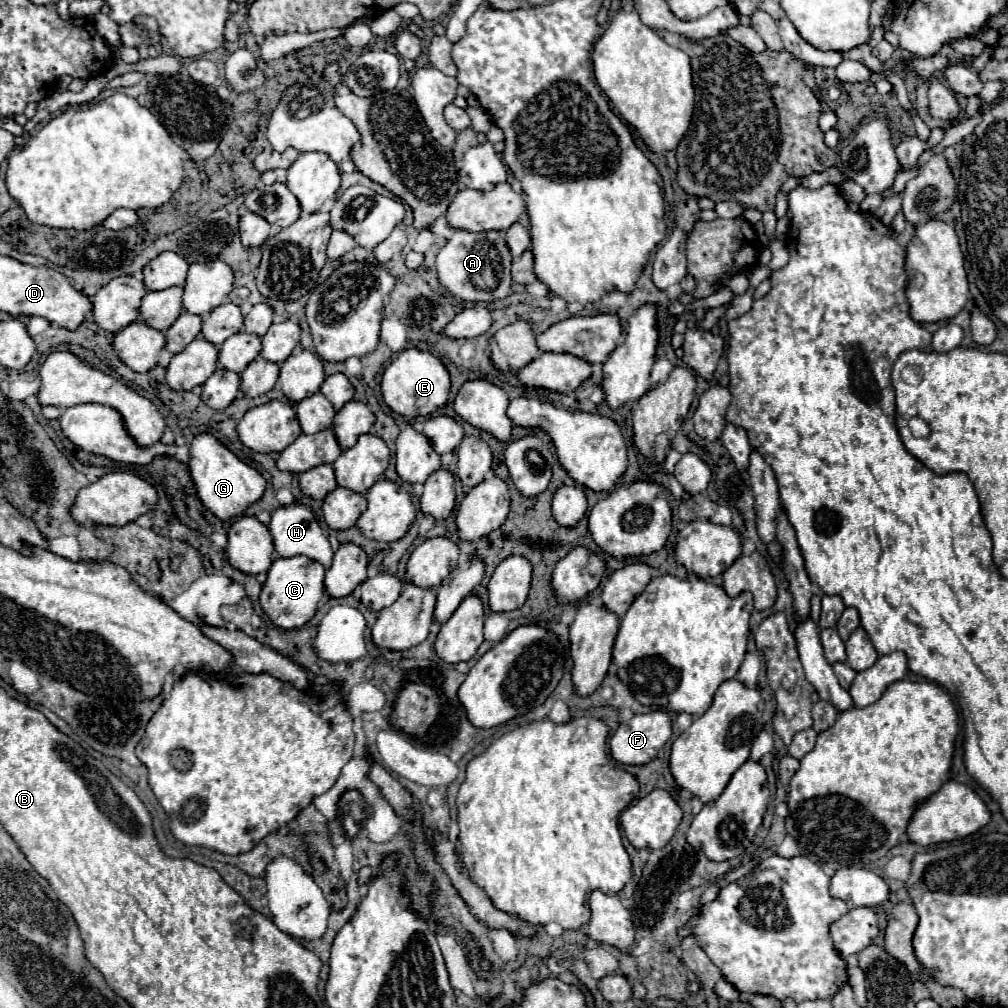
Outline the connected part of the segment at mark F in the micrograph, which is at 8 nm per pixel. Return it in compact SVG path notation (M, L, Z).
M654 710L636 714L620 724L610 738L610 754L620 764L648 764L658 756L672 736L672 720L666 712Z

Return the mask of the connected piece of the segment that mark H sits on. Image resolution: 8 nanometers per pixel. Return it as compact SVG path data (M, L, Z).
M292 502L290 506L280 506L278 510L274 510L272 514L272 520L268 524L270 532L272 532L272 538L274 538L274 546L276 546L276 552L284 558L288 556L308 556L316 562L320 562L324 568L328 568L332 564L332 546L328 542L328 538L324 536L320 524L316 522L314 518L314 512L308 504L300 504L300 502Z

